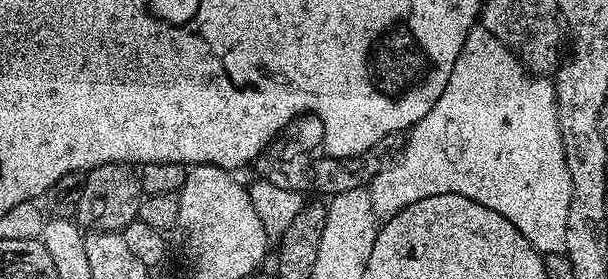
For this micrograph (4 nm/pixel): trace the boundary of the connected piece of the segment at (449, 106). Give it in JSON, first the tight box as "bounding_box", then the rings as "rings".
{"bounding_box":[367,27,573,255],"rings":[[[474,27],[467,34],[463,43],[463,51],[459,51],[459,59],[455,59],[455,67],[451,67],[451,79],[447,79],[447,87],[443,87],[443,95],[439,95],[435,107],[431,107],[431,111],[427,111],[427,115],[423,115],[423,119],[419,119],[419,123],[408,130],[408,137],[409,142],[406,145],[404,142],[403,148],[396,154],[395,160],[386,165],[383,171],[379,171],[379,175],[375,175],[375,179],[367,186],[371,197],[371,207],[382,222],[390,221],[395,215],[399,215],[399,211],[403,211],[403,207],[411,207],[411,203],[415,203],[419,199],[427,199],[431,195],[454,193],[463,195],[467,199],[475,199],[475,203],[483,203],[483,207],[487,207],[491,211],[499,211],[499,215],[503,215],[503,219],[511,222],[519,231],[519,235],[523,235],[523,239],[530,241],[538,253],[542,255],[565,253],[567,211],[571,211],[573,188],[571,187],[571,171],[567,171],[563,139],[559,131],[555,85],[552,80],[527,71],[517,54],[502,41],[495,39],[495,35],[491,35],[484,27]]]}

